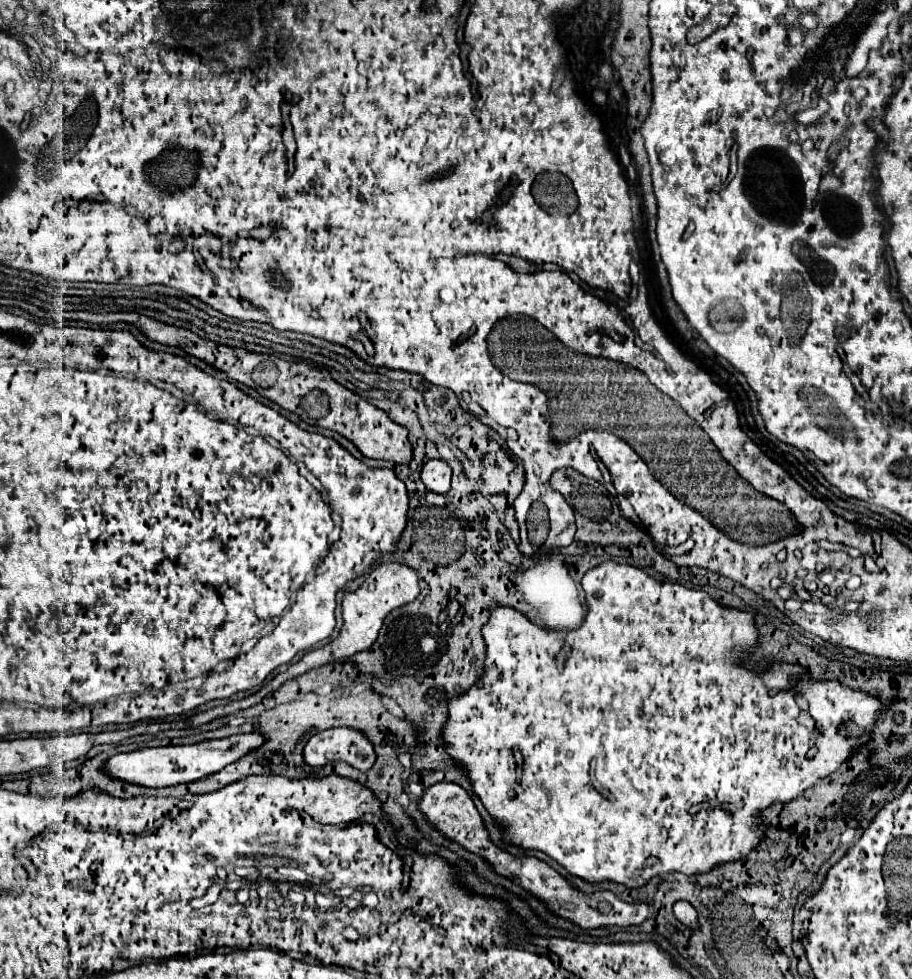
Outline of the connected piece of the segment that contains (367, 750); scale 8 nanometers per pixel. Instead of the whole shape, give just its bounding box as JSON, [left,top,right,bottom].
[303,728,375,772]

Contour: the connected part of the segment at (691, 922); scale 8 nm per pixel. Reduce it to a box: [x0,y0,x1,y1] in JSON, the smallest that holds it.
[673,901,699,929]

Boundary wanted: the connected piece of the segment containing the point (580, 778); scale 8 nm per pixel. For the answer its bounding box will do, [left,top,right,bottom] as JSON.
[441,562,885,888]

